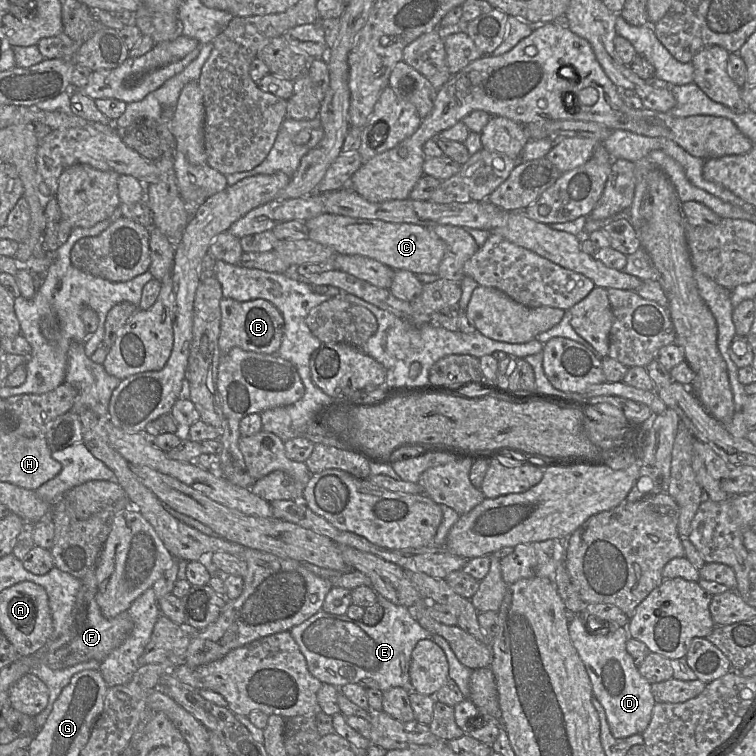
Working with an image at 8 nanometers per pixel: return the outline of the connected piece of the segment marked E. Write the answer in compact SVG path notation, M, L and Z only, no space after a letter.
M379 594L377 602L383 607L384 614L381 621L374 626L351 619L346 614L334 615L320 610L291 628L290 633L306 659L309 672L322 683L332 684L338 689L355 683L366 689L385 691L401 687L412 691L409 675L412 651L418 641L429 639L444 651L448 661L449 678L457 684L464 698L468 699L469 680L473 669L460 663L449 643L442 636L421 627L411 609L396 605Z

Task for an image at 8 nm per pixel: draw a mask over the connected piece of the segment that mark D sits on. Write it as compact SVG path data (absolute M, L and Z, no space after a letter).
M575 615L568 623L569 635L590 678L593 696L604 708L606 719L615 738L642 734L650 723L656 701L649 683L638 671L633 658L626 650L630 638L625 627L607 634L590 633L587 622Z

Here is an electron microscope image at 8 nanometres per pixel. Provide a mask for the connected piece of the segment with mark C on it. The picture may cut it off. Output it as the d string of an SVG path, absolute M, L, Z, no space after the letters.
M324 212L305 221L308 238L332 248L337 253L365 256L381 262L394 270L408 270L414 274L437 274L446 251L446 243L429 228L411 223L391 223L382 220L360 219Z

